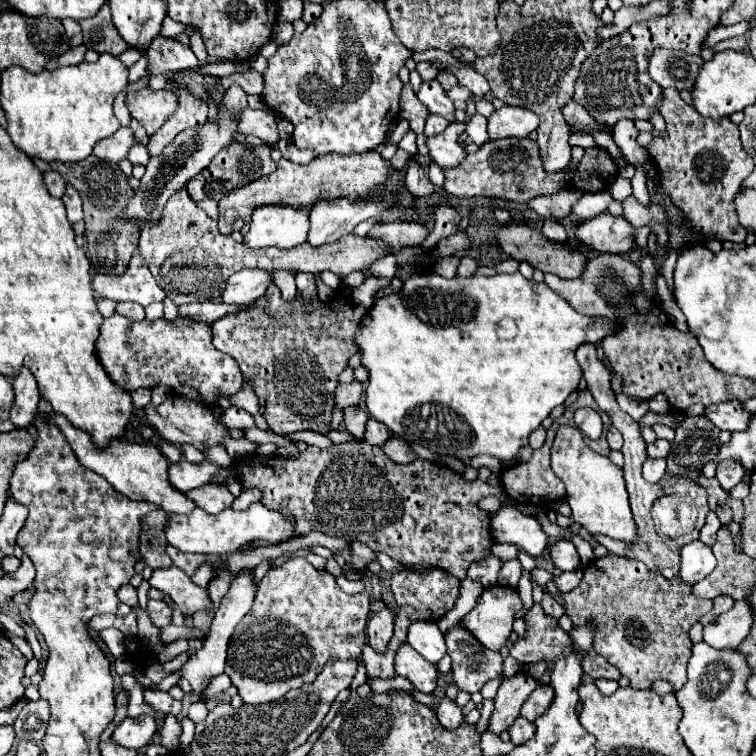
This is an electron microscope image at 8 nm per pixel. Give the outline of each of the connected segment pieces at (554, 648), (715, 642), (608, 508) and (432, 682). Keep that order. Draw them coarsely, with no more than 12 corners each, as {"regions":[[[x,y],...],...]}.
{"regions":[[[540,604],[526,612],[526,636],[510,656],[554,662],[574,650],[570,634]],[[746,600],[704,626],[716,650],[738,648],[752,626]],[[558,428],[552,470],[574,522],[634,540],[622,468]],[[410,644],[394,660],[396,674],[420,692],[438,688],[438,670]]]}

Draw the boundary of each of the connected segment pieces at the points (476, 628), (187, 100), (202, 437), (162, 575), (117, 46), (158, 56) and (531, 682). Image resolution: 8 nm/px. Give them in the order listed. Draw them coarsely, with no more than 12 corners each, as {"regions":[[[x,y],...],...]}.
{"regions":[[[488,586],[460,624],[500,650],[522,610],[516,588]],[[176,90],[178,110],[150,136],[148,152],[158,156],[182,130],[208,120],[208,104]],[[169,396],[142,410],[176,446],[224,444],[230,458],[254,454],[254,442],[232,440],[206,404]],[[156,568],[150,586],[182,614],[212,610],[208,592],[180,568]],[[108,4],[80,20],[82,44],[120,56],[128,48],[112,24]],[[158,36],[146,54],[150,76],[198,66],[178,40]],[[506,678],[494,698],[488,730],[502,734],[520,716],[538,682]]]}

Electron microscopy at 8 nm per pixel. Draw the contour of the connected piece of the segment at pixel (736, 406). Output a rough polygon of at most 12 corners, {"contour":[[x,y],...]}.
{"contour":[[742,402],[712,404],[704,416],[720,430],[748,428],[750,412]]}

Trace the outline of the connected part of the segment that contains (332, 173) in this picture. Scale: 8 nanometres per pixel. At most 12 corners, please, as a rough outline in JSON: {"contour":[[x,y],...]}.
{"contour":[[378,152],[322,154],[218,202],[218,230],[266,204],[364,198],[392,172]]}

